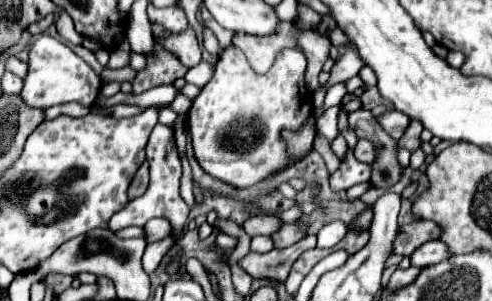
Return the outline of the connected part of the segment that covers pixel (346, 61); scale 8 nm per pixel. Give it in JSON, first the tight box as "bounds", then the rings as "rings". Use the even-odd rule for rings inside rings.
{"bounds":[324,45,364,89],"rings":[[[352,45],[350,49],[346,49],[346,53],[332,65],[330,69],[330,81],[328,85],[324,85],[324,89],[328,89],[330,85],[334,85],[334,81],[348,81],[350,77],[358,75],[358,71],[364,67],[364,59],[358,55],[356,45]]]}

